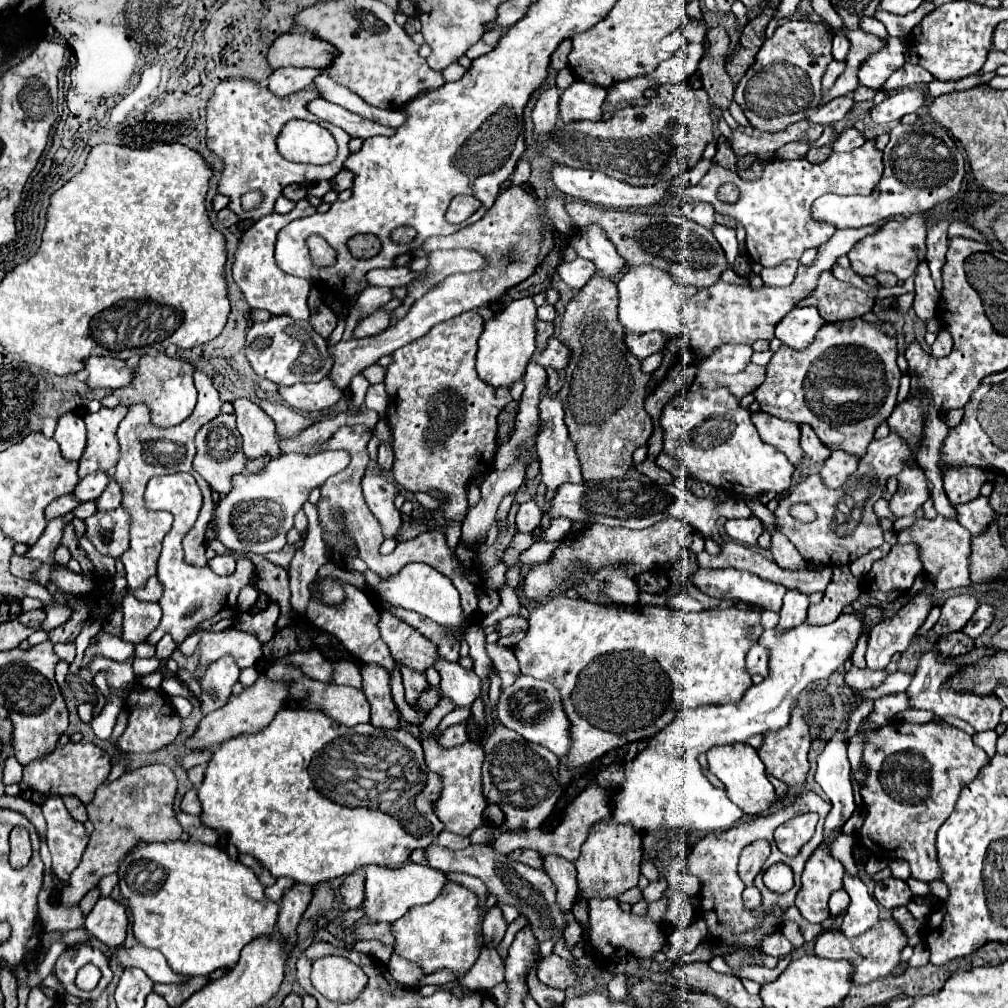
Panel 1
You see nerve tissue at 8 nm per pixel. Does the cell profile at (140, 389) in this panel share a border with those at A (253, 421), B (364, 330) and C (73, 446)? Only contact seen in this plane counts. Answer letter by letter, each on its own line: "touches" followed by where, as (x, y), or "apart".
A: apart
B: apart
C: apart

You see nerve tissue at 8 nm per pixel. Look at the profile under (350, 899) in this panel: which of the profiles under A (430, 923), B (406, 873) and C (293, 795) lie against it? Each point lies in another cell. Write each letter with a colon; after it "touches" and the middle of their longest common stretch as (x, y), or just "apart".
A: apart
B: touches (363, 887)
C: touches (353, 872)

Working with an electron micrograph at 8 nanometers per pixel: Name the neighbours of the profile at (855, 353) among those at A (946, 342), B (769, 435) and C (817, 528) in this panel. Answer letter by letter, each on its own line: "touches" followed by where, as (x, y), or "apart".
A: apart
B: touches (779, 417)
C: touches (867, 447)

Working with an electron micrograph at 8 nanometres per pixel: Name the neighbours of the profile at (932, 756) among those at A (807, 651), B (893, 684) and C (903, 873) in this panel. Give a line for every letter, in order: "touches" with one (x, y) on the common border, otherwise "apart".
A: apart
B: apart
C: touches (905, 861)

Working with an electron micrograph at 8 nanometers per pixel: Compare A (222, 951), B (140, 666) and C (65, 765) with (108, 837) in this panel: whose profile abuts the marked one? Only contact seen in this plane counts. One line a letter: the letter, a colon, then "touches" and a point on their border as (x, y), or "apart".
A: touches (139, 844)
B: apart
C: touches (94, 793)

